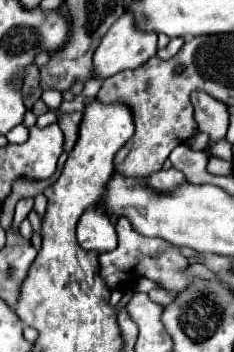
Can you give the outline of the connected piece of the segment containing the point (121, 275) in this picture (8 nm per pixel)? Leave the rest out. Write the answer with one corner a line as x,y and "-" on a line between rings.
123,218
117,220
117,236
119,236
119,246
113,252
99,256
99,274
109,288
145,276
165,286
167,290
183,290
193,280
183,272
187,268
187,258
181,256
179,248
173,248
169,242
137,234
135,230
131,230
131,226
127,226
127,222
123,222

